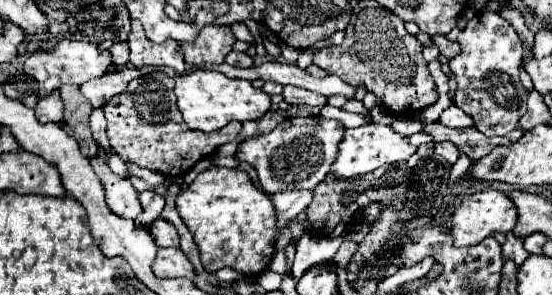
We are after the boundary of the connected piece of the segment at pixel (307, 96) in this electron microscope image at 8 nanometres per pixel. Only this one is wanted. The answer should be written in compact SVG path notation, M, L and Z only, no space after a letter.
M285 86L281 96L287 104L307 104L307 106L317 106L317 108L323 108L327 104L325 96L297 88L297 86Z

